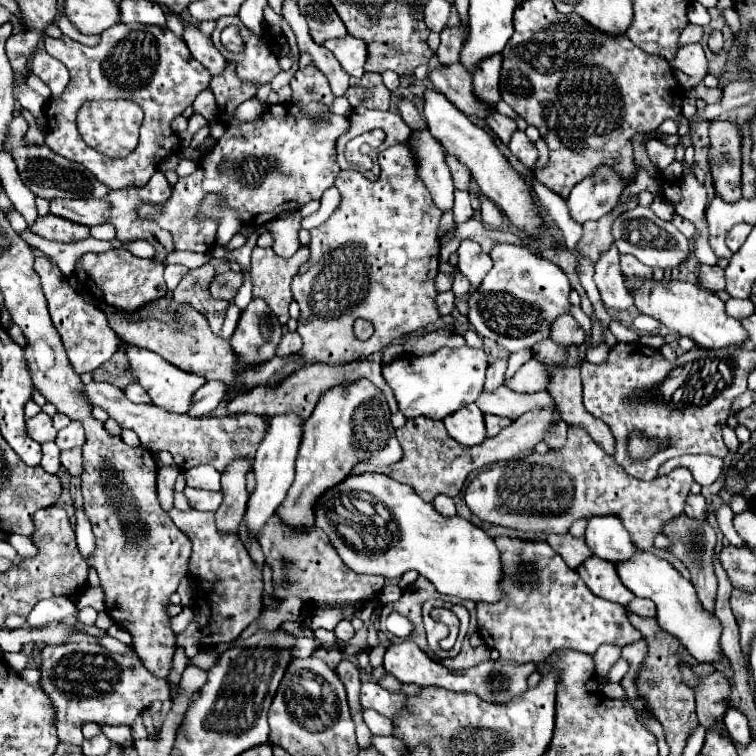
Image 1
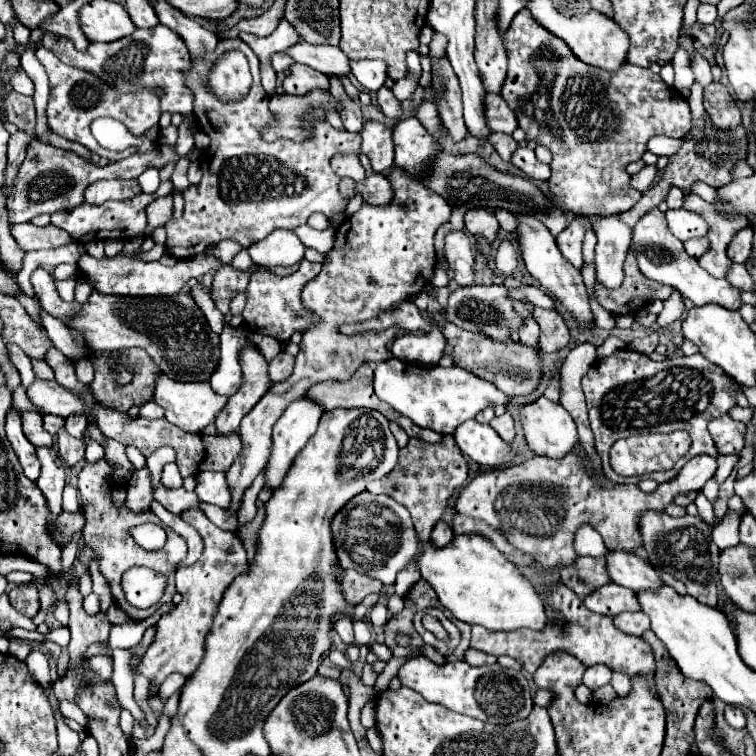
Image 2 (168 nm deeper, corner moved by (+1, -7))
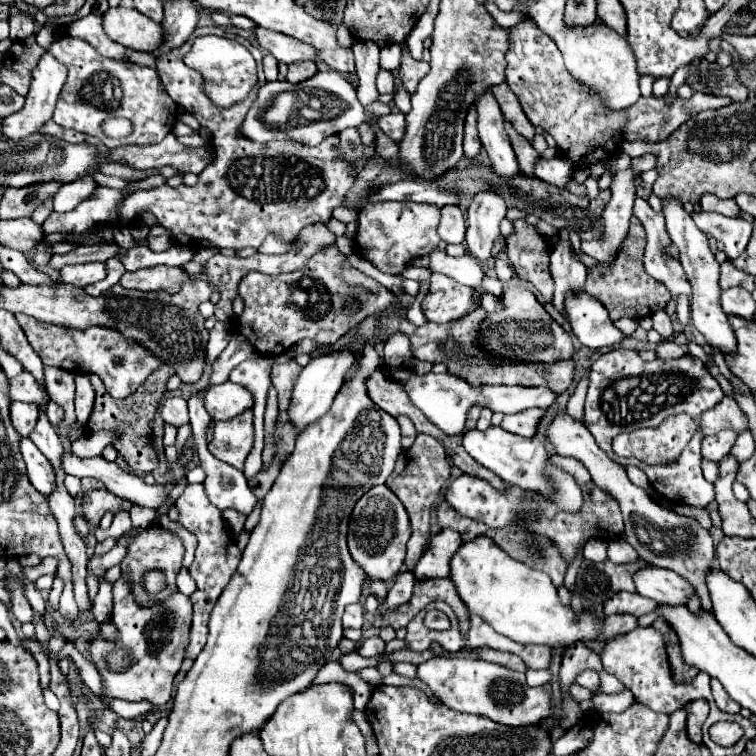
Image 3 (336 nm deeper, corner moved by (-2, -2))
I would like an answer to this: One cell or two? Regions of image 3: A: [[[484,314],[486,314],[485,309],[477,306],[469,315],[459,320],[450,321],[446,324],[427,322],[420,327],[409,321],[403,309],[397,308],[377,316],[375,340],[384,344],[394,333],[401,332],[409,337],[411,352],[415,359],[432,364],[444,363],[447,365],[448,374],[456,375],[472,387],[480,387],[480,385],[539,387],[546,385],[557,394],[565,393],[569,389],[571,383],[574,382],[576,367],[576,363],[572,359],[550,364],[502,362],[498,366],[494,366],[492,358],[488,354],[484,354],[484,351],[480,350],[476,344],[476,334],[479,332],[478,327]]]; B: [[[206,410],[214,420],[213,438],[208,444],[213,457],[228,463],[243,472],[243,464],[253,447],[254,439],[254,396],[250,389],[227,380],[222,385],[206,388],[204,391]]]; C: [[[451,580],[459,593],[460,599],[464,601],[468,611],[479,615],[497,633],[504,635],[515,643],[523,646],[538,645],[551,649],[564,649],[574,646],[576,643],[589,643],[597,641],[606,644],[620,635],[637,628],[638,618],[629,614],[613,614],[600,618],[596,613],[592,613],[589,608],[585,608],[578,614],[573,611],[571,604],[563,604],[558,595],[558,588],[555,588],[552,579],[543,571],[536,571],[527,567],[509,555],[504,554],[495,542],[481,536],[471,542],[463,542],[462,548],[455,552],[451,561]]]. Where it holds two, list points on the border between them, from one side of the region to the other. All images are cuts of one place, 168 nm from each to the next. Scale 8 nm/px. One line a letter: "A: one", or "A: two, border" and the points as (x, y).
A: one
B: two, border (251, 410), (247, 409), (228, 420), (214, 420)
C: one

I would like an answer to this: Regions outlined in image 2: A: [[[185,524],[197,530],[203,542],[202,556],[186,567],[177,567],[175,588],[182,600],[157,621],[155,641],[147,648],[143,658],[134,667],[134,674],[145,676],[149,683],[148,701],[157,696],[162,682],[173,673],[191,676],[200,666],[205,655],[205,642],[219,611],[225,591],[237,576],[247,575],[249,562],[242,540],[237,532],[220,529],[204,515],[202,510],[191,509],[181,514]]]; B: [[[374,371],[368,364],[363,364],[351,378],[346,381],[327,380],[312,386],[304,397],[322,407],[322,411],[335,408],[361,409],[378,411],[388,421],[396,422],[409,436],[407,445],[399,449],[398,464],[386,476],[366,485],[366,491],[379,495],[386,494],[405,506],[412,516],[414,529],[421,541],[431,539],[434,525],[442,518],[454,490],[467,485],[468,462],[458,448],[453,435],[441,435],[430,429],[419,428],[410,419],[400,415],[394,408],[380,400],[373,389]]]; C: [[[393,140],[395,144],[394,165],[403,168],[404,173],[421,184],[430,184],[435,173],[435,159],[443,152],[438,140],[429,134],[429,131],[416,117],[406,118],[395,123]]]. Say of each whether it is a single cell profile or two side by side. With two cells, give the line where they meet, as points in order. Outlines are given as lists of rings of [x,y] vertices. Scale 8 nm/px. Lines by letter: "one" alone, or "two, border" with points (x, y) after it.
A: one
B: two, border (443, 435), (441, 440), (437, 442), (428, 442), (419, 437), (409, 438)
C: one

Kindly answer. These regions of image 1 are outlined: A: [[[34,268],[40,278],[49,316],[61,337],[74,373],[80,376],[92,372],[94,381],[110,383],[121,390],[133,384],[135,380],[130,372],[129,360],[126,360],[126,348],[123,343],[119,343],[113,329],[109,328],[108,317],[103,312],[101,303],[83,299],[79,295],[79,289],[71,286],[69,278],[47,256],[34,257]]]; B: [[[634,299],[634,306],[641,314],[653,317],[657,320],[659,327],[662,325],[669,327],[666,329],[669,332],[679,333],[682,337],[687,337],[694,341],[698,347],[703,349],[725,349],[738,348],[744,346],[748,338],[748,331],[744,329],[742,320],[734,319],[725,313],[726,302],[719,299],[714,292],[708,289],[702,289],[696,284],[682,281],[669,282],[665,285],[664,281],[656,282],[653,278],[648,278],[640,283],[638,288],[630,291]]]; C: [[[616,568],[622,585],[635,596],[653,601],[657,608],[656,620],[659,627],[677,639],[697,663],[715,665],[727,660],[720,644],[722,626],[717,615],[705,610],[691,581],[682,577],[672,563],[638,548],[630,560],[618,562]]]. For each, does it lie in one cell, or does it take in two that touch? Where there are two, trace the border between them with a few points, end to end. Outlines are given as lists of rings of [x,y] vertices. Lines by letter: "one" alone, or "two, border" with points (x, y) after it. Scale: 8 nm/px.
A: two, border (119, 343), (114, 353), (91, 371)
B: one
C: one

